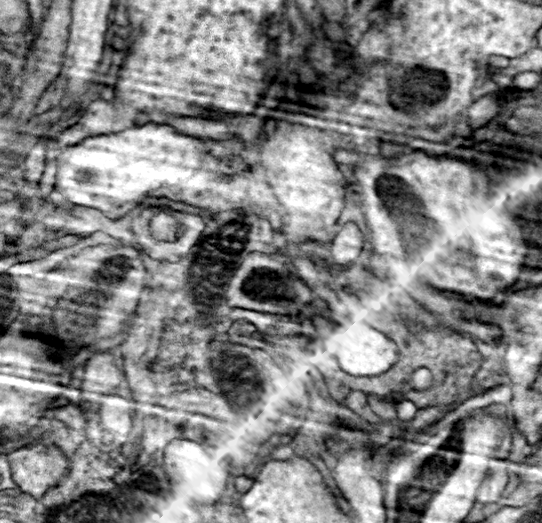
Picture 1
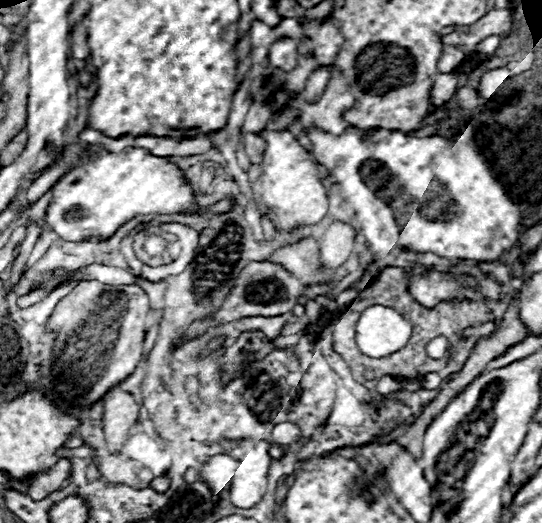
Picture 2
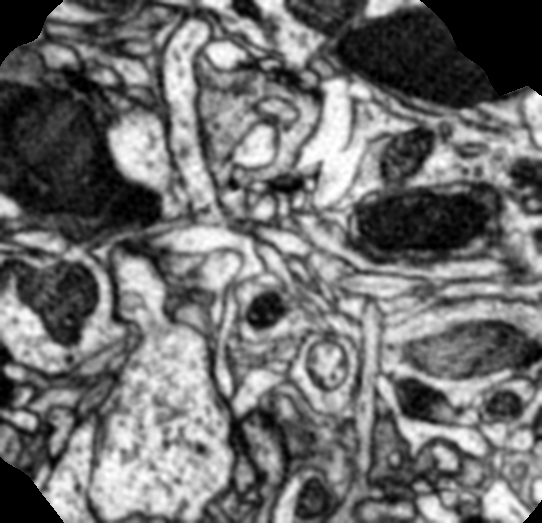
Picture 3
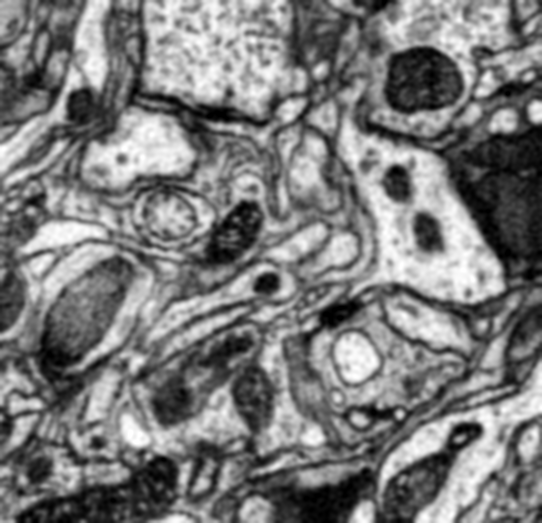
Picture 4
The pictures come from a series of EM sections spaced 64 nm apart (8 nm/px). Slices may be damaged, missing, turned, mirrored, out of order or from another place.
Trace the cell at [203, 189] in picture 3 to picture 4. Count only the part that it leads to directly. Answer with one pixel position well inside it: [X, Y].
[414, 318]

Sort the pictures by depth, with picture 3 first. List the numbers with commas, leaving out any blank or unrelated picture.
3, 4, 2, 1

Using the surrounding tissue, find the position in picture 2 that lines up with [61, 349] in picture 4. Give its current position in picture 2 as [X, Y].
[70, 394]

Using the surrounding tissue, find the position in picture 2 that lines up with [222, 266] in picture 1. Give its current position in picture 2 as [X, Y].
[221, 278]

